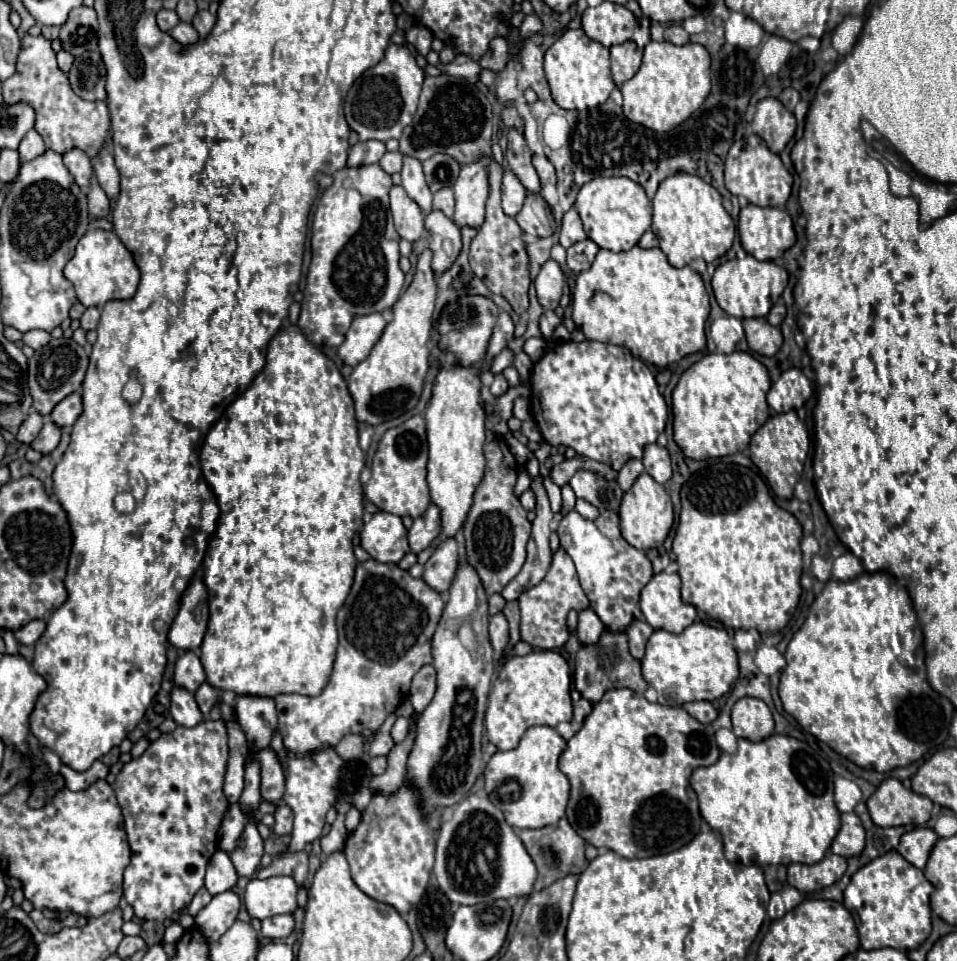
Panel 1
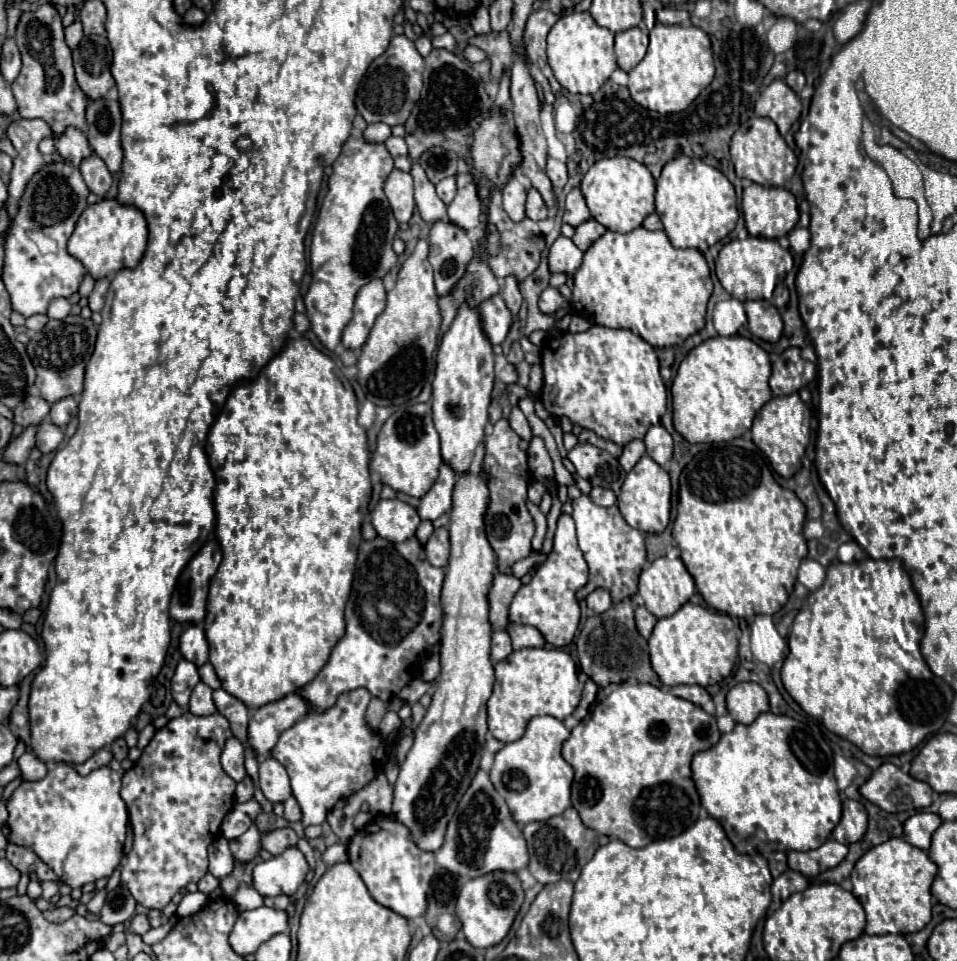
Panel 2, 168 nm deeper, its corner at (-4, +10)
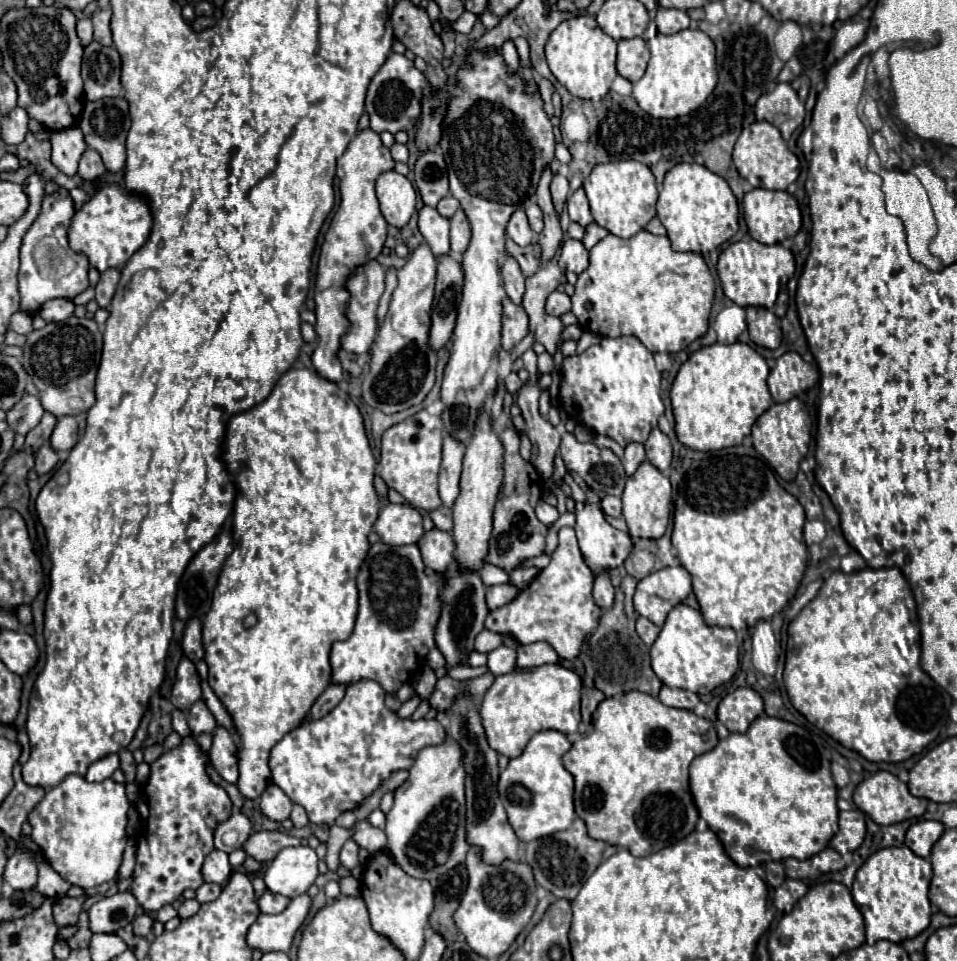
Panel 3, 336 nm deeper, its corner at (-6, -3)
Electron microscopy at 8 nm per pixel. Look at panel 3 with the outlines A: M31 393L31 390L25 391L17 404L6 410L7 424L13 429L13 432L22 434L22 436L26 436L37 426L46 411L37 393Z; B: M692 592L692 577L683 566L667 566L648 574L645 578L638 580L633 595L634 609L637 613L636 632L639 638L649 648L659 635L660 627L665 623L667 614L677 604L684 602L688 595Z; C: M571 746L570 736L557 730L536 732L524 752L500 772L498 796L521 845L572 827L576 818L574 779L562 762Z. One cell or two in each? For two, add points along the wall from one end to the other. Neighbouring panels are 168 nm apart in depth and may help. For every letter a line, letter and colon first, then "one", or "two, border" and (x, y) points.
A: one
B: two, border (637, 615), (639, 614), (650, 619), (659, 627)
C: one

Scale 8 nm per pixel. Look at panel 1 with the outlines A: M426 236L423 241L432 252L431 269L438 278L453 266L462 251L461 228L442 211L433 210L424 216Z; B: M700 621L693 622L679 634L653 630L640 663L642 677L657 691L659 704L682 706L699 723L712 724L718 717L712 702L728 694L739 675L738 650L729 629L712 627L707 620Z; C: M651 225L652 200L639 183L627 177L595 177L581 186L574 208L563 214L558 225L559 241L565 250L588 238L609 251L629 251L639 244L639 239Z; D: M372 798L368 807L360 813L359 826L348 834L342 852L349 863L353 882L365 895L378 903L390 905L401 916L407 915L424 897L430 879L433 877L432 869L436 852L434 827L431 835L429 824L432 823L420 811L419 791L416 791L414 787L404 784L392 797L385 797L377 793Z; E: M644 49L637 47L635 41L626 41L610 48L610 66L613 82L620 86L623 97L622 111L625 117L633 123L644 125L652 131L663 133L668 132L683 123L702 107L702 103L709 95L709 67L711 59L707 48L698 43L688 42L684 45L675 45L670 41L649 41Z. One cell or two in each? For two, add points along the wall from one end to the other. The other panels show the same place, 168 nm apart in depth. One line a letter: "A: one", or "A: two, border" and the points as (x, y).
A: one
B: two, border (711, 702), (708, 700), (689, 700), (681, 705)
C: two, border (574, 207), (584, 232), (588, 237)
D: one
E: two, border (643, 55), (640, 67), (620, 86)

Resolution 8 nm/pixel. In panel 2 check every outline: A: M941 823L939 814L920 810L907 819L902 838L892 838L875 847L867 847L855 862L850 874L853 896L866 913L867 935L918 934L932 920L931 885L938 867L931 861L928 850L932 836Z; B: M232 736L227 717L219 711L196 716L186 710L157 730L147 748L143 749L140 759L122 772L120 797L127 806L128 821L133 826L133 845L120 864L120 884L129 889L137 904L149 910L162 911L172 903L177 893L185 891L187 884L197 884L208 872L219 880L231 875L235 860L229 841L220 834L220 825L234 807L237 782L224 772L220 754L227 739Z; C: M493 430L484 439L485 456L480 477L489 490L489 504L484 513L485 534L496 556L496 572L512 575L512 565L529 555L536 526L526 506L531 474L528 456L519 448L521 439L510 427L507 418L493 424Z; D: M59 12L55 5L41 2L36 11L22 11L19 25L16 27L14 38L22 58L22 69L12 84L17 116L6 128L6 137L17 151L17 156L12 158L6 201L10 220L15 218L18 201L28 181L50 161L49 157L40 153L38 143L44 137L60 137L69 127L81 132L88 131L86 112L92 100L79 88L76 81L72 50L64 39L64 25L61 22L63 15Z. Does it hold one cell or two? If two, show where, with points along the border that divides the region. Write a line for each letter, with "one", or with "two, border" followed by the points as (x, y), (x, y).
A: two, border (902, 837), (910, 844), (927, 851)
B: two, border (220, 835), (210, 843), (207, 852), (208, 871)
C: one
D: two, border (16, 116), (25, 118), (38, 117), (46, 123), (53, 136)

